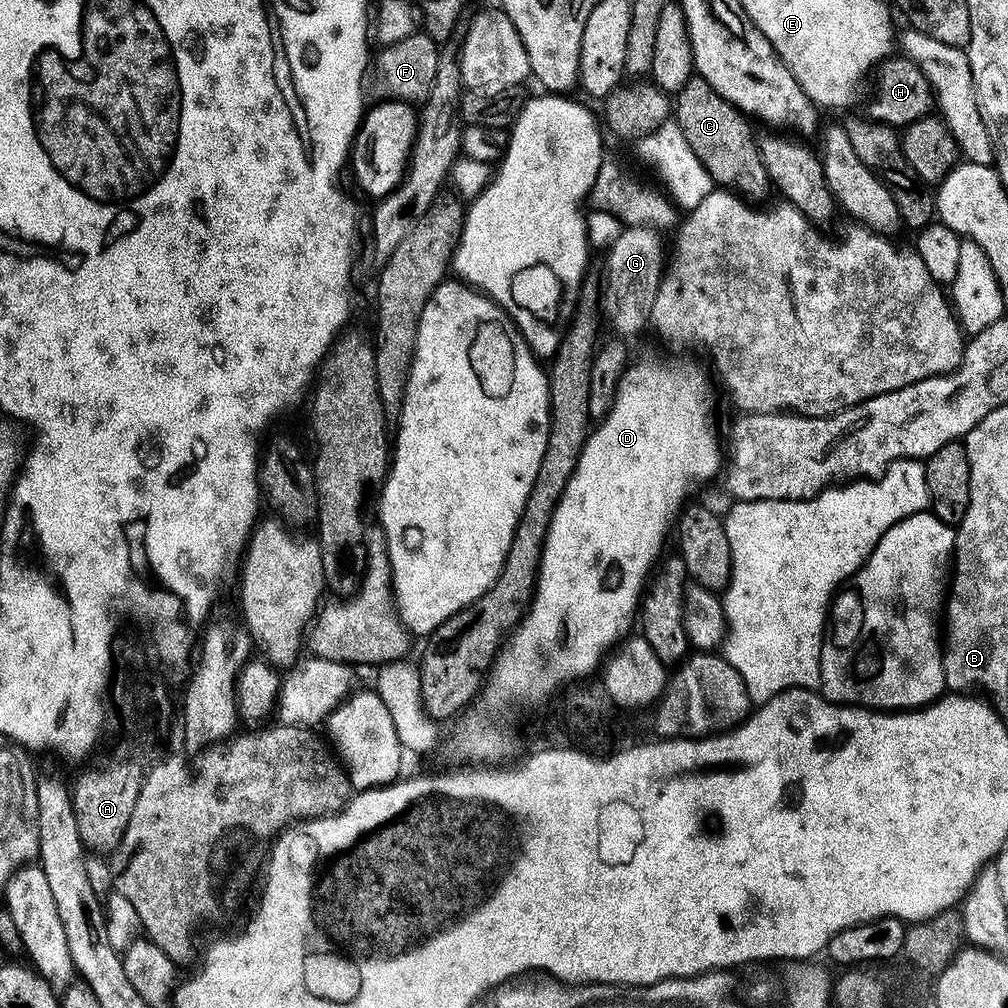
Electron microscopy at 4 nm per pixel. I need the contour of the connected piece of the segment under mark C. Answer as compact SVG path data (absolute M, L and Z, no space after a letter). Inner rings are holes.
M693 75L692 79L686 82L686 86L682 86L682 90L675 93L674 119L697 156L698 162L706 168L716 186L729 189L752 202L763 201L760 199L767 194L768 188L770 189L768 171L762 162L757 133L752 133L745 113L730 102L726 102L726 98L719 96L701 76Z

